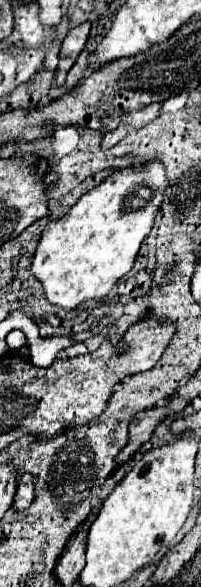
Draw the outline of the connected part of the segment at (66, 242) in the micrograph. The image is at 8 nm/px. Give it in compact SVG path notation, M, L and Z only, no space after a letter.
M158 161L146 163L144 169L124 167L82 195L62 219L50 221L32 261L32 273L44 285L46 299L56 307L74 309L86 299L104 297L134 267L166 189L168 177Z

